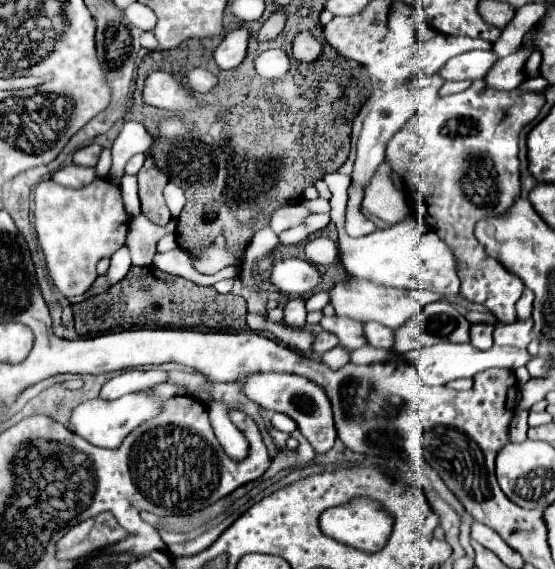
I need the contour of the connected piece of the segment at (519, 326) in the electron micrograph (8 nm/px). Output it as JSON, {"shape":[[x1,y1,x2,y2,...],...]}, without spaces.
{"shape":[[517,319,509,325,497,325,493,333,495,345,513,345,525,349,531,343,531,335,529,335,531,327,533,327,531,319]]}

